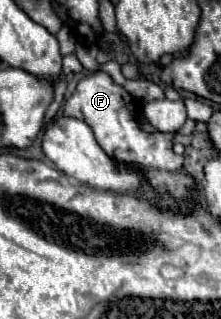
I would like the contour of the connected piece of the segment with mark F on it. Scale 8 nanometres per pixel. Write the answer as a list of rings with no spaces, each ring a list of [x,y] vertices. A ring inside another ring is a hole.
[[[94,71],[78,81],[76,91],[64,103],[62,111],[64,111],[64,115],[86,121],[90,125],[90,129],[94,131],[94,135],[98,137],[98,145],[112,159],[116,159],[120,163],[140,163],[140,165],[150,165],[150,167],[166,169],[166,171],[182,169],[184,157],[180,157],[172,151],[172,139],[176,133],[192,135],[196,121],[186,119],[186,123],[178,131],[172,131],[172,133],[158,133],[158,131],[146,133],[138,125],[140,113],[134,103],[136,103],[136,99],[128,91],[124,91],[120,85],[116,85],[106,71]]]

